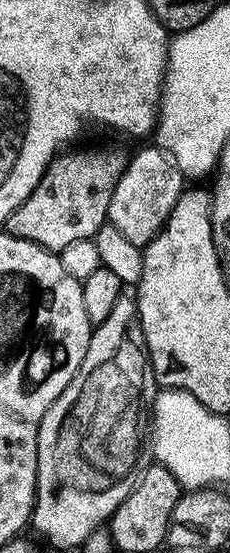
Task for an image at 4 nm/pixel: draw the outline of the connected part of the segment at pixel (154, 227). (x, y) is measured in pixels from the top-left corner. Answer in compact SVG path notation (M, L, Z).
M159 148L151 149L142 151L136 159L133 157L129 161L128 166L120 176L120 183L116 185L116 191L110 200L110 212L108 213L108 222L111 226L118 228L118 232L122 232L122 236L126 236L126 240L130 240L130 244L141 248L147 248L157 238L160 231L167 226L178 200L186 192L184 173L177 168L176 163L163 150Z

